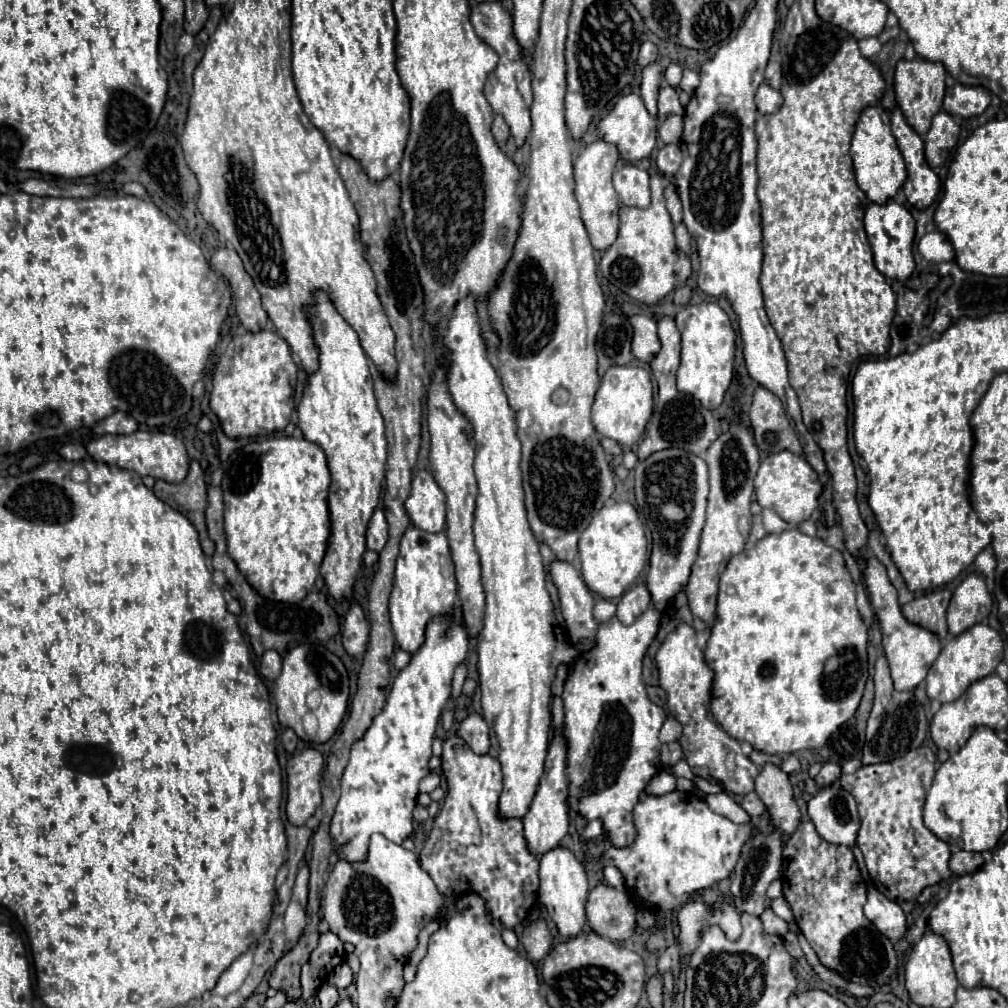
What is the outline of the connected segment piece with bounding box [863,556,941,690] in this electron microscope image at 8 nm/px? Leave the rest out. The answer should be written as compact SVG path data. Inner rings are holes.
M867 556L867 570L863 574L863 580L865 580L867 590L871 594L871 608L879 616L879 626L881 626L881 634L883 634L881 644L883 644L885 656L889 660L889 668L891 668L895 688L897 690L913 690L927 676L931 664L935 662L935 658L941 652L939 636L933 634L931 630L919 626L919 624L911 624L903 616L899 600L897 600L897 590L889 582L885 566L875 556Z

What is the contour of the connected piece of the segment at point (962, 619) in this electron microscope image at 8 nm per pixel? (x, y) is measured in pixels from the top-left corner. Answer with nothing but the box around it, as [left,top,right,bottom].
[947,574,993,636]

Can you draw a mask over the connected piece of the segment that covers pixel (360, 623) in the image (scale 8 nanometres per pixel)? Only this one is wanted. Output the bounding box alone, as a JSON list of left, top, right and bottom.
[343,604,369,658]

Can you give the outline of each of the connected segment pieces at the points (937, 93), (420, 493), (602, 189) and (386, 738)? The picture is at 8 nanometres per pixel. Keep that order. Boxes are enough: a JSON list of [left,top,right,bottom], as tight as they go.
[[895,58,945,136],[405,470,445,532],[575,140,619,250],[331,618,469,862]]

